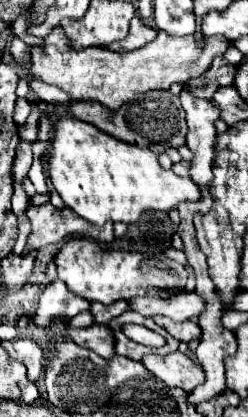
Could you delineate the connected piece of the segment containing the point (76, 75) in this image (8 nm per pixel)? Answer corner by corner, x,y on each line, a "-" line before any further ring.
55,27
45,37
45,49
31,47
33,51
33,75
49,85
57,85
71,99
93,99
99,101
109,111
117,111
123,103
131,101
135,95
147,93
151,89
169,89
173,83
185,83
189,79
205,73
215,57
223,57
231,41
225,37
207,37
203,47
193,37
169,37
169,33
159,31
155,41
147,43
143,49
113,53
107,49
73,49
71,41
65,37
61,27

